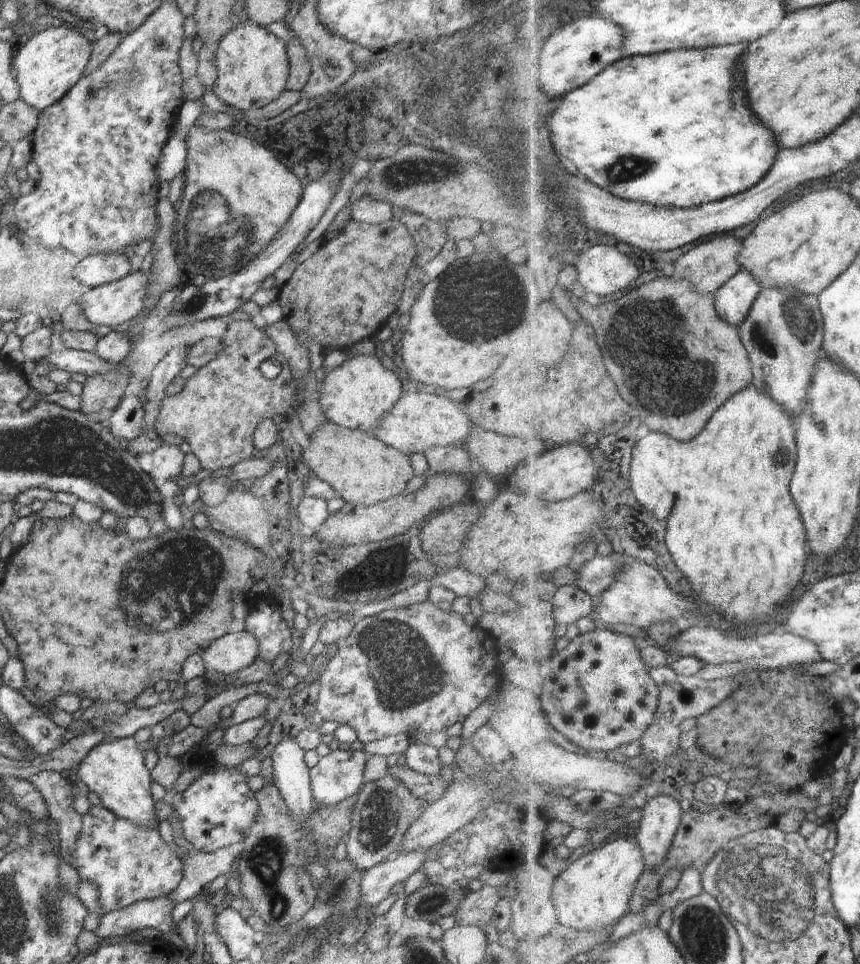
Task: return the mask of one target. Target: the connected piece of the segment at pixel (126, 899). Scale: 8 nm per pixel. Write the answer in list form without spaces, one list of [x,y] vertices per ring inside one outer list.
[[[101,804],[89,806],[88,812],[83,814],[83,829],[71,855],[75,860],[72,867],[77,870],[79,877],[93,882],[98,887],[103,914],[123,909],[139,900],[162,896],[164,893],[172,894],[182,880],[182,861],[173,851],[172,845],[170,846],[162,840],[158,830],[138,827],[129,823]]]

